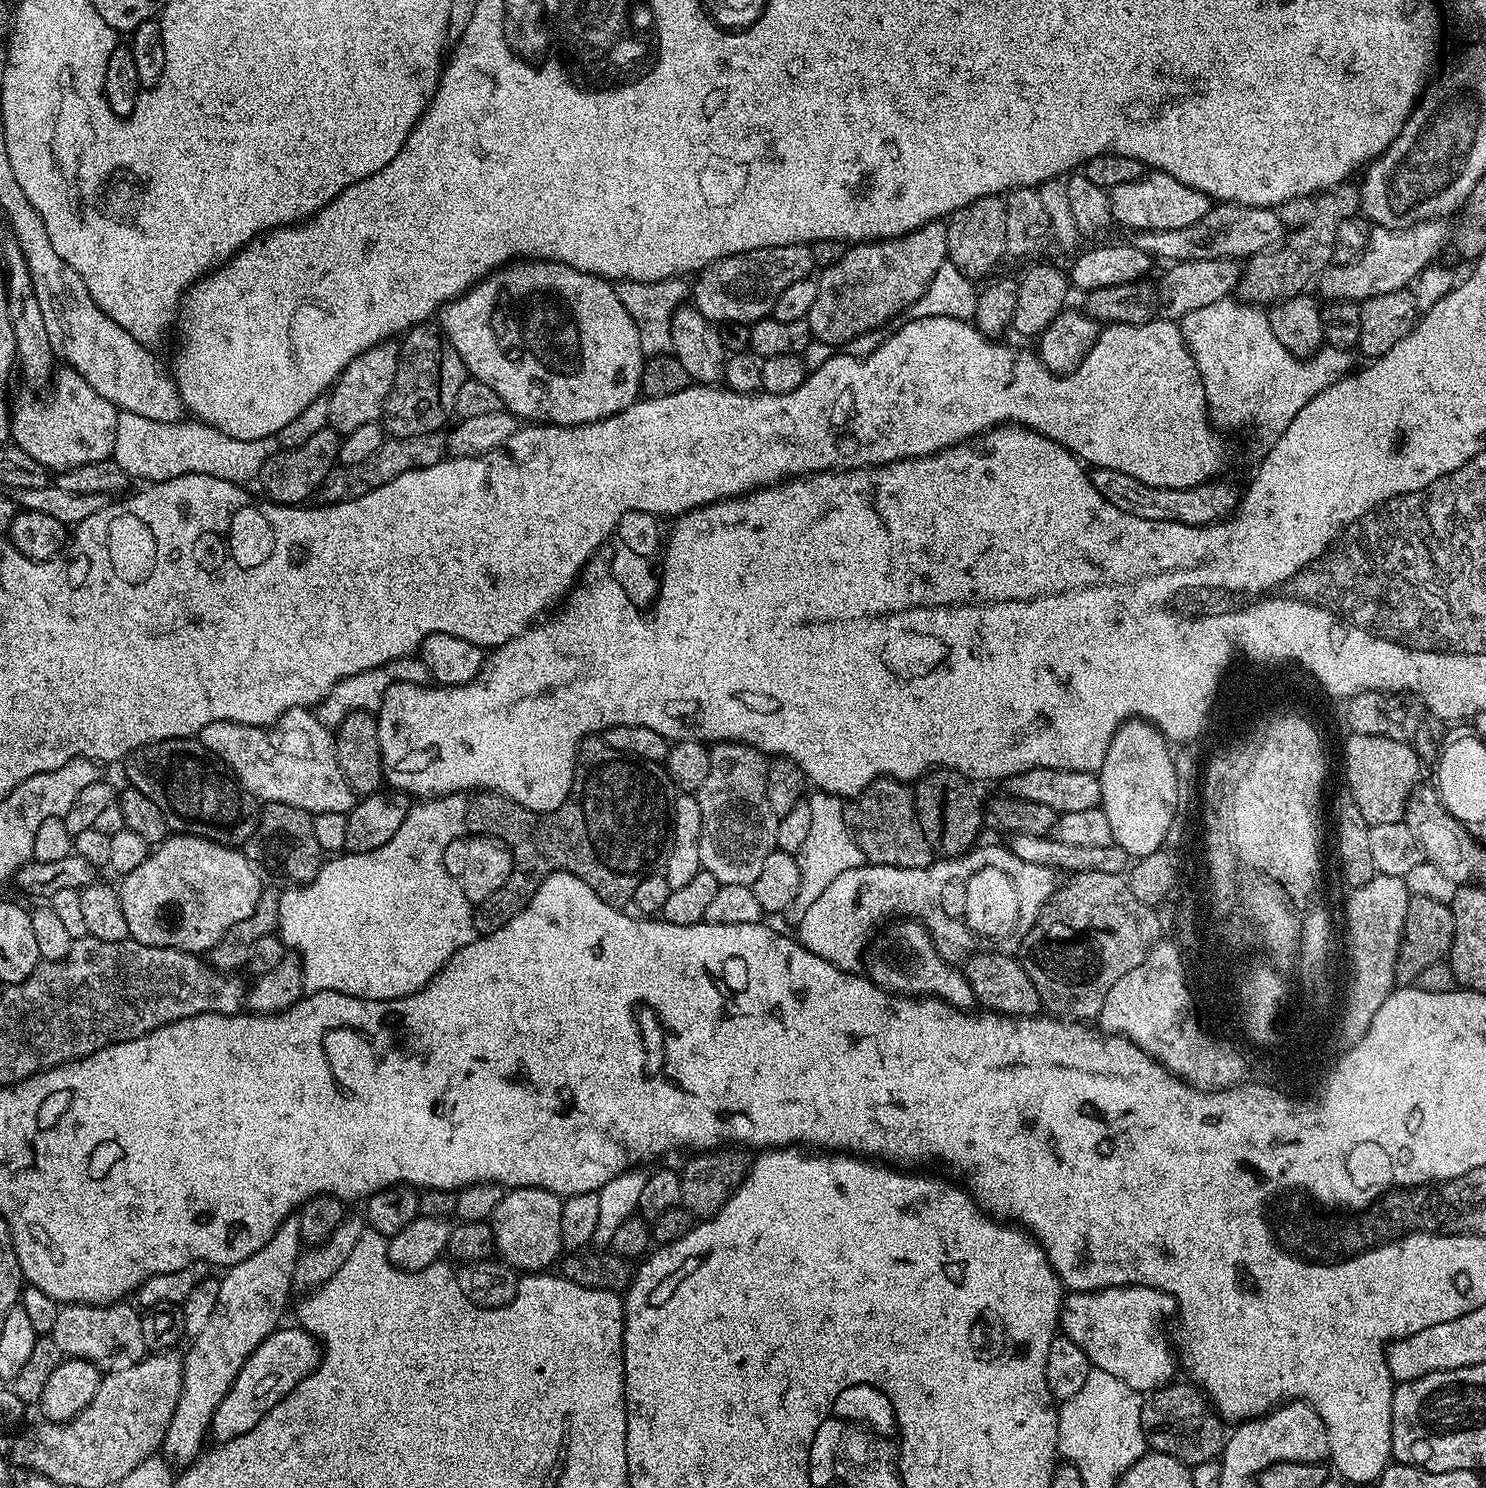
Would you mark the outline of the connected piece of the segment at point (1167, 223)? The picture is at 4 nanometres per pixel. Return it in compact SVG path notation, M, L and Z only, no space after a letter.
M1155 170L1134 182L1122 182L1122 186L1114 186L1108 192L1108 202L1113 221L1137 232L1179 230L1191 226L1205 217L1214 205L1214 201L1206 194L1178 182L1178 178L1170 178L1170 174Z

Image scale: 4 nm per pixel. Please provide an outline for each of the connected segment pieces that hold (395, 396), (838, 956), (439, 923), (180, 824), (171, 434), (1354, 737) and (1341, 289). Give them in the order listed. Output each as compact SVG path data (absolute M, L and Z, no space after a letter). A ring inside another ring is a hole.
M425 322L415 324L413 328L403 333L399 341L400 357L398 358L398 370L394 374L394 386L384 403L382 424L389 437L417 436L427 432L439 432L445 426L448 416L453 415L454 397L457 396L462 382L466 378L466 369L458 350L444 335L439 323Z
M988 844L985 848L977 846L963 856L937 859L925 868L895 868L865 862L861 868L838 874L838 878L834 878L834 882L830 882L830 886L826 886L826 890L822 890L818 898L814 898L810 910L806 910L806 914L802 914L800 919L798 939L813 954L826 958L836 968L852 970L860 960L864 935L879 920L887 921L892 917L911 918L919 920L928 929L932 941L941 953L958 951L964 932L969 932L976 940L988 940L989 949L1012 954L1021 947L1024 933L1032 929L1044 905L1056 893L1056 878L1057 873L1051 868L1024 862L1021 858L1016 858L1007 846L999 848L996 844Z
M464 794L421 799L419 802L413 803L412 809L406 814L406 822L402 822L402 830L398 830L398 834L394 834L394 838L390 838L390 842L386 842L386 846L369 852L333 855L321 863L318 874L308 884L288 886L280 892L278 935L283 941L285 949L299 955L302 984L308 992L341 992L347 996L363 996L365 998L409 996L413 990L421 987L422 982L429 979L430 974L437 971L438 966L443 965L447 957L458 949L465 948L470 941L476 939L478 933L472 917L474 906L468 901L466 894L462 894L458 882L454 882L454 878L450 878L444 865L446 846L457 840L458 837L465 835L464 823L466 822L468 801L469 797Z
M199 739L163 740L134 750L122 761L127 783L162 810L166 826L176 834L201 836L228 848L247 845L260 820L258 801L236 781L232 771L208 752Z
M121 411L117 415L112 459L131 479L142 478L144 482L160 483L184 473L200 473L242 484L250 474L257 475L262 465L281 449L275 436L236 439L197 420L164 423L143 416L140 416L140 428L136 428L140 432L140 444L132 444L132 420L136 420L136 414ZM124 432L128 432L128 440L124 440ZM124 448L132 448L132 452L124 452Z
M1351 733L1344 744L1344 776L1352 791L1351 803L1362 810L1369 826L1382 822L1401 822L1410 794L1421 783L1422 763L1411 743L1374 734Z
M1441 218L1438 220L1427 220L1421 224L1415 224L1409 228L1399 228L1398 230L1390 230L1389 228L1373 227L1368 235L1368 245L1364 252L1361 253L1356 260L1349 264L1339 264L1329 267L1327 271L1319 277L1318 285L1320 284L1319 295L1325 301L1331 302L1333 300L1354 300L1362 301L1374 298L1378 294L1390 294L1390 290L1398 290L1399 288L1408 288L1409 285L1415 281L1420 272L1429 267L1433 263L1432 260L1444 248L1444 243L1449 243L1450 228L1448 232L1447 219Z

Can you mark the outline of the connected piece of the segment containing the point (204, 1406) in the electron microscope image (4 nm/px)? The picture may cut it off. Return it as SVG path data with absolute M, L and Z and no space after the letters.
M289 1218L280 1223L280 1229L250 1258L231 1265L220 1280L218 1304L206 1330L191 1341L192 1349L184 1356L184 1381L174 1418L166 1430L162 1452L173 1465L187 1466L200 1459L205 1451L204 1439L209 1439L214 1410L226 1398L238 1370L254 1354L256 1347L270 1333L281 1327L288 1295L294 1292L292 1275L294 1262L302 1251L300 1221Z

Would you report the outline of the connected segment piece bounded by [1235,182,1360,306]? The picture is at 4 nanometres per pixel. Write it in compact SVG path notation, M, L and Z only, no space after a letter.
M1345 182L1336 184L1327 192L1319 193L1315 197L1316 205L1312 208L1312 220L1308 220L1297 232L1289 231L1282 246L1277 246L1269 251L1260 252L1251 257L1243 265L1240 281L1236 283L1235 295L1243 303L1257 306L1275 306L1280 300L1294 298L1305 291L1308 283L1315 281L1333 263L1336 255L1336 234L1339 224L1344 220L1355 217L1360 212L1360 190L1355 183Z

